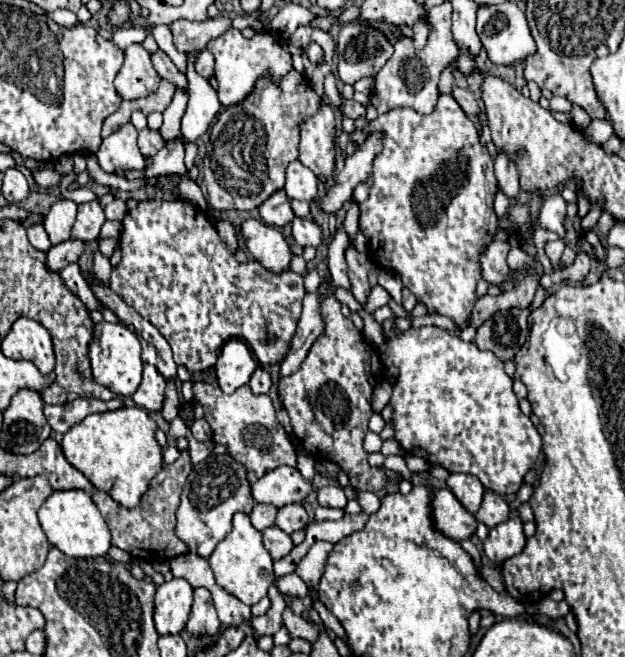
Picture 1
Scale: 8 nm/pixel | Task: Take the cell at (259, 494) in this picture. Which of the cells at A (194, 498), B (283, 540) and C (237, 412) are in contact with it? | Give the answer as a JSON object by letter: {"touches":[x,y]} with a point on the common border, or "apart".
{"A":{"touches":[251,494]},"B":"apart","C":{"touches":[273,469]}}

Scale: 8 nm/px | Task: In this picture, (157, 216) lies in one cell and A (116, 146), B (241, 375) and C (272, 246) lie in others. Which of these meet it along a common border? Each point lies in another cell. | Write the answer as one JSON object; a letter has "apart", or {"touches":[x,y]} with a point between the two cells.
{"A":"apart","B":{"touches":[245,344]},"C":{"touches":[268,270]}}

